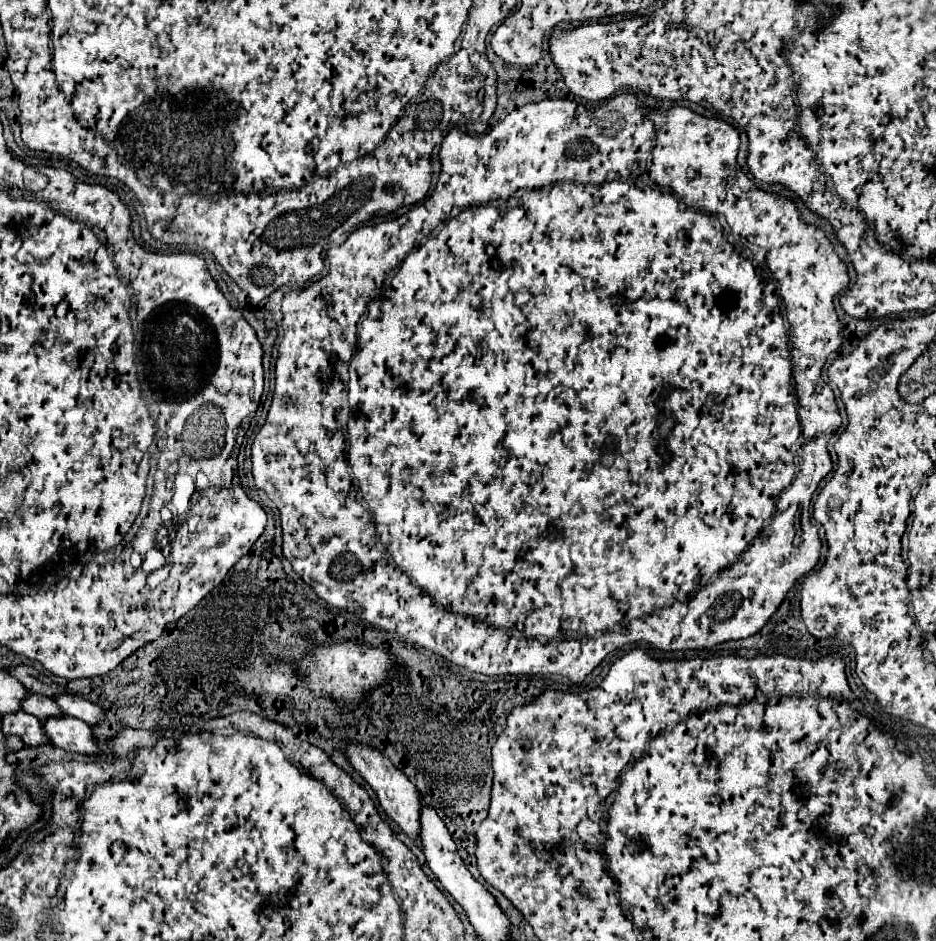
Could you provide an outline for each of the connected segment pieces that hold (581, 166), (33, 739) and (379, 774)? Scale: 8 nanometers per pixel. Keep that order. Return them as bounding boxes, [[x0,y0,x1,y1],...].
[[252,94,848,684],[2,712,50,746],[346,744,422,844]]

